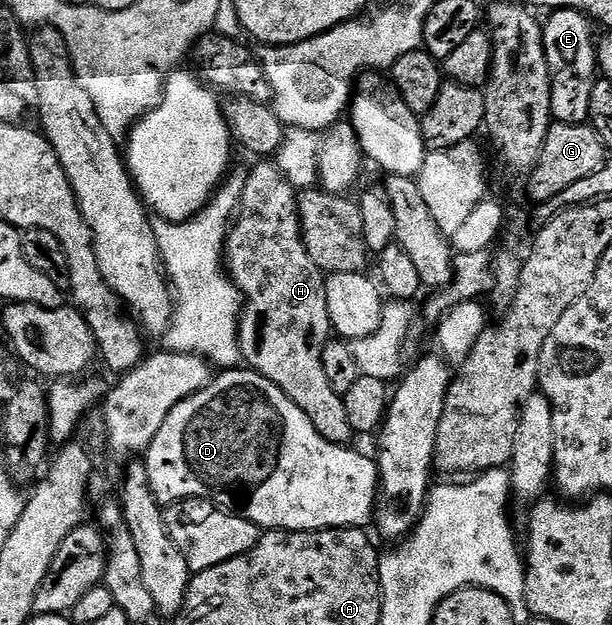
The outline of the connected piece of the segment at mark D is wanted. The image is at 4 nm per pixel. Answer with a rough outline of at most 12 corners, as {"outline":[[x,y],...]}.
{"outline":[[257,371],[180,401],[144,454],[163,505],[263,532],[366,529],[378,464]]}

